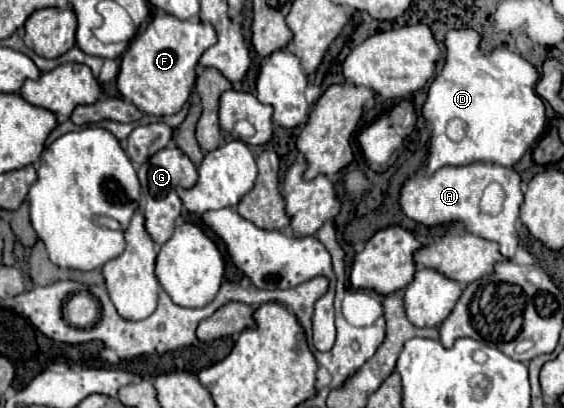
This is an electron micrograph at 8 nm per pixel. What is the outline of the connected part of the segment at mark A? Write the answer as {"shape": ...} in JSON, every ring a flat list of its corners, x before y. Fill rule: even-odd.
{"shape":[[473,162,467,166,445,166,437,170,435,174,413,174,405,180,401,188,401,210,405,216,413,218,419,224,435,226,443,222,461,222,467,232,481,236,485,240,497,242,501,248,501,254,507,258,513,258,519,236,517,236,517,220,519,220,519,206,523,202,521,192,521,176,511,166,501,164,487,164,487,162],[489,182,499,182,505,188,505,202,497,216,483,216,479,210,479,200,483,194,483,188]]}

